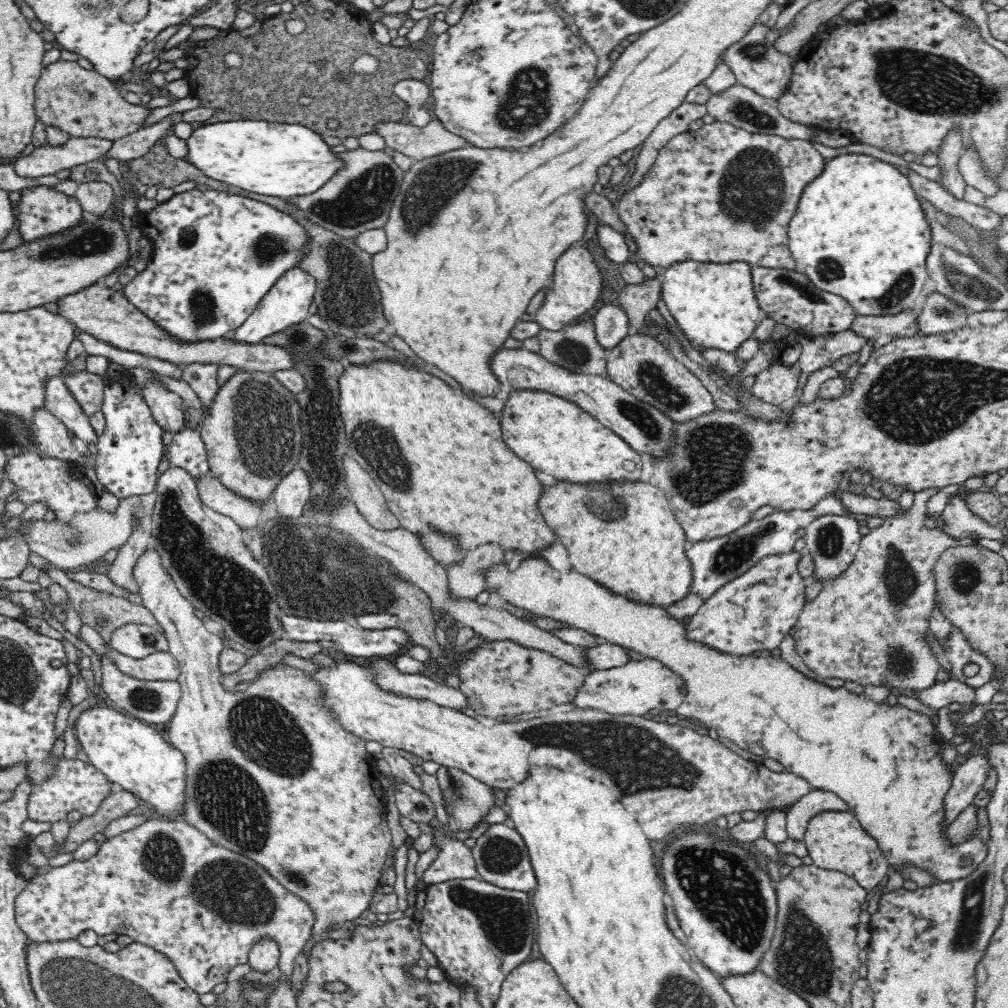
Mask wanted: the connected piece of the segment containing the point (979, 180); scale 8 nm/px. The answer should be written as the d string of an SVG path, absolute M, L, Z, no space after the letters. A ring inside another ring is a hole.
M970 147L966 149L956 162L958 172L963 176L968 186L974 186L983 192L987 197L994 196L999 189L994 183L994 179L990 179L984 169L982 169L982 159L978 157L978 152Z

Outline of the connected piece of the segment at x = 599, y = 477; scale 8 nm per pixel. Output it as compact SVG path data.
M511 391L505 397L505 407L500 417L506 444L530 466L554 476L560 482L582 485L602 482L612 485L612 482L628 484L634 480L640 481L643 464L638 452L568 399L548 391Z

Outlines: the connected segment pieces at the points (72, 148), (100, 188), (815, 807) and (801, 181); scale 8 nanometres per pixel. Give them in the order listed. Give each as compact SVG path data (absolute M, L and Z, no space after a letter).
M70 137L63 145L57 147L46 143L41 148L34 148L29 156L20 157L13 169L22 178L48 176L58 170L66 170L104 156L113 142L114 140L103 138Z
M103 181L80 183L74 195L83 210L88 210L92 214L109 212L110 204L114 200L112 186Z
M812 788L808 794L804 794L791 805L787 812L788 836L802 840L808 820L824 810L850 811L850 808L837 794L821 788Z
M715 120L710 124L704 123L698 130L688 129L686 132L676 134L658 150L658 156L656 156L654 164L648 168L648 172L642 176L642 180L636 186L626 188L622 198L618 201L617 213L638 245L635 260L648 262L648 264L662 269L674 264L674 262L684 262L686 260L698 262L734 262L734 260L739 260L740 262L747 262L751 266L796 270L796 259L788 248L787 230L796 207L799 205L800 194L802 194L804 186L808 182L812 182L824 170L825 160L820 152L814 149L814 145L810 141L787 139L774 135L752 134L740 127L732 126L728 122Z

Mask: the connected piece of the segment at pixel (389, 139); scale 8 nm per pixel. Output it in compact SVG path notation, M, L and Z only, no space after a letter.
M431 120L423 127L388 121L378 123L373 132L385 138L386 146L391 151L401 152L417 160L469 146L468 141L452 134L438 120Z

